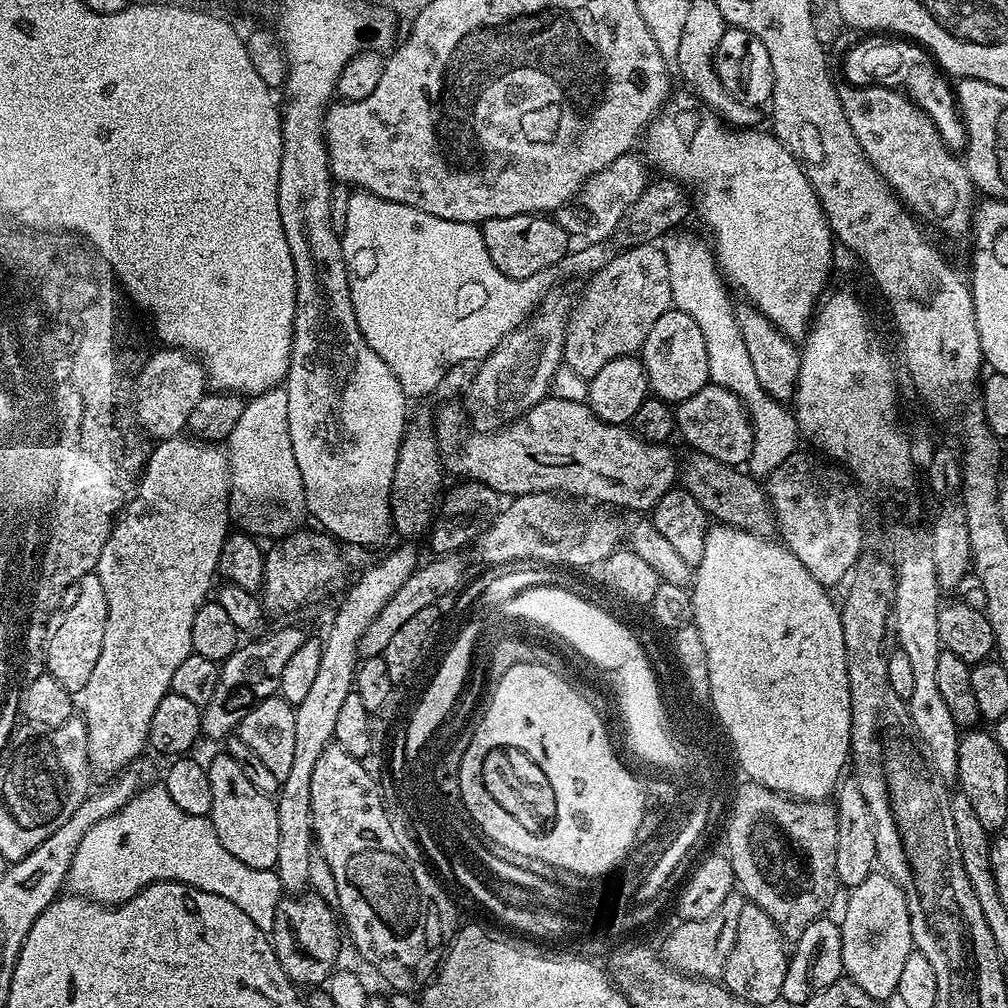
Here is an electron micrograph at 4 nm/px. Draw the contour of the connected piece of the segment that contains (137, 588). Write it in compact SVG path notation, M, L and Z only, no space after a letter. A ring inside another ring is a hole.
M181 434L169 440L159 441L148 453L147 462L151 468L148 470L148 479L142 482L136 494L128 500L126 511L113 523L112 532L108 536L106 546L102 546L102 554L98 558L94 573L102 582L102 588L106 596L105 638L102 640L101 653L98 662L91 671L90 680L86 682L84 691L79 693L78 708L82 713L82 719L88 731L88 761L92 763L97 773L108 772L115 774L123 772L133 760L141 755L140 752L148 744L148 731L150 730L150 718L154 718L154 709L158 702L168 695L172 687L174 670L186 657L193 655L190 630L194 630L194 614L209 599L213 591L212 575L217 575L220 566L220 551L224 540L230 534L230 519L228 514L228 492L231 489L231 474L228 471L228 455L223 447L212 442L205 442L199 438L193 438L188 434Z

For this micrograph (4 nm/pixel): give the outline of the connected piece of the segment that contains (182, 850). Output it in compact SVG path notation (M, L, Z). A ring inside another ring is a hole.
M153 782L149 788L144 788L122 810L110 814L110 818L102 818L90 830L82 842L78 842L78 850L70 862L70 870L66 881L67 887L77 896L95 900L105 906L124 904L134 894L138 894L146 886L157 884L163 880L173 880L179 884L189 884L198 890L206 890L210 894L218 894L218 898L226 898L226 902L234 902L258 930L271 933L278 906L281 902L280 879L271 869L257 870L246 866L246 862L238 862L222 842L218 842L218 834L214 834L214 826L207 816L186 814L170 798L163 783Z

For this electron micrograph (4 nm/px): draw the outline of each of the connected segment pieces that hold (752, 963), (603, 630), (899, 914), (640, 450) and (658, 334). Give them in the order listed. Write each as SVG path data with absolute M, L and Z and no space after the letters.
M745 903L742 915L738 918L738 936L730 958L726 958L726 970L722 977L724 987L729 988L738 998L754 1002L757 1006L767 1006L782 997L782 982L788 969L789 949L786 941L774 926L774 918L766 914L758 905Z
M537 584L516 594L518 600L510 604L512 616L524 616L536 620L540 624L550 626L564 638L568 638L574 646L578 646L592 660L602 660L602 668L608 664L624 664L632 656L632 642L636 638L626 625L616 620L610 613L592 604L587 597L578 595L572 589Z
M874 870L865 881L851 889L848 896L839 921L845 975L862 986L870 998L887 1002L896 995L903 964L914 950L904 891L883 871Z
M555 398L538 402L538 406L524 413L522 418L511 421L501 432L496 432L493 436L470 437L465 442L460 456L452 455L460 444L460 431L464 428L463 414L454 405L448 404L441 412L435 413L434 423L440 451L447 457L447 467L460 468L461 474L464 475L462 477L492 487L504 498L525 496L531 492L569 492L572 496L589 496L600 503L597 505L607 506L612 510L629 508L630 511L636 512L632 514L644 514L653 508L678 480L678 456L676 460L675 454L667 448L667 443L645 440L631 427L622 424L602 422L602 418L594 415L587 403L566 402Z
M669 308L658 322L646 334L642 349L644 369L648 375L649 393L657 400L665 400L670 405L681 404L690 394L698 394L710 383L710 362L706 358L706 342L702 339L702 330L690 314L682 314L676 308Z

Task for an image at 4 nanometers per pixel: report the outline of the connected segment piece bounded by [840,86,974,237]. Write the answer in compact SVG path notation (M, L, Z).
M844 86L840 88L840 101L842 110L846 110L846 122L850 122L854 138L858 138L858 146L862 146L874 170L878 170L881 178L899 196L900 203L925 225L933 224L938 231L945 232L948 236L967 237L974 215L974 199L972 200L974 185L968 177L965 161L948 152L942 138L939 137L938 130L935 129L934 122L927 114L909 100L904 92L895 88Z

